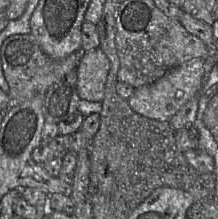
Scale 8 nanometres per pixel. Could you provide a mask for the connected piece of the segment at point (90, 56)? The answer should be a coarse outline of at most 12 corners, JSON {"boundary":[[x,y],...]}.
{"boundary":[[100,47],[77,66],[81,99],[102,102],[110,61]]}

